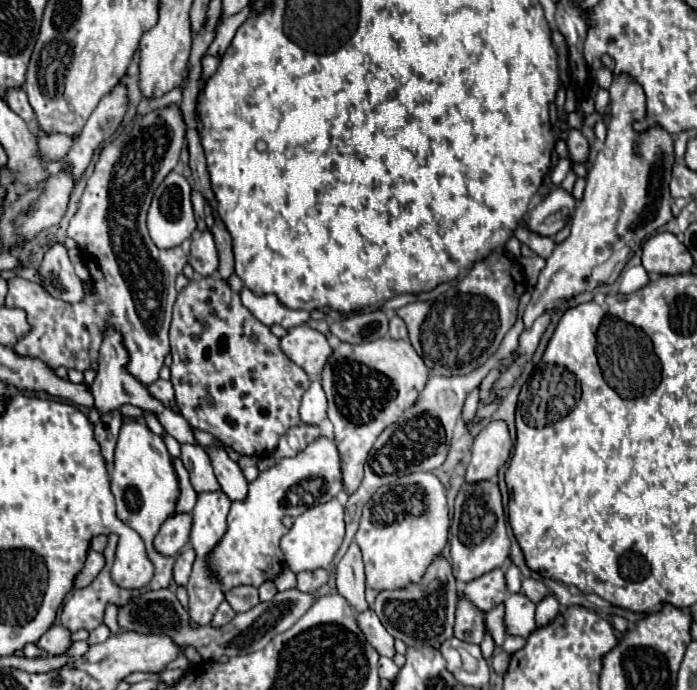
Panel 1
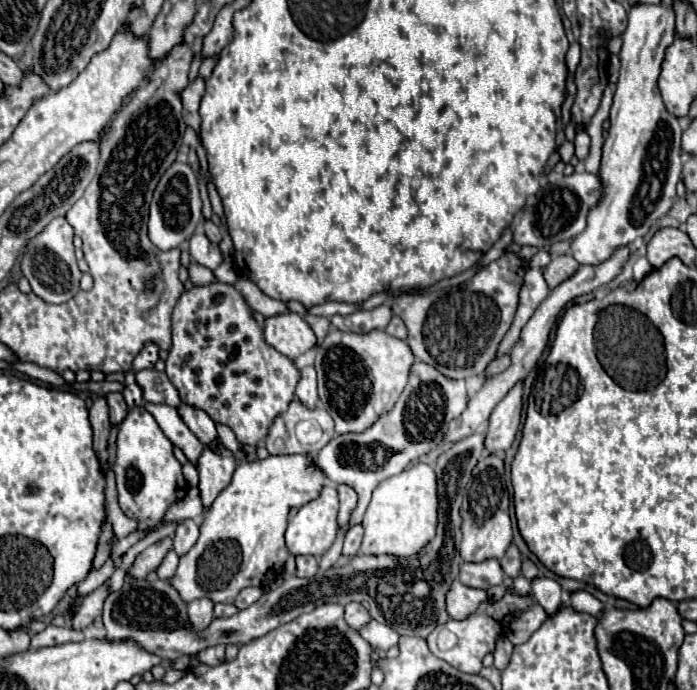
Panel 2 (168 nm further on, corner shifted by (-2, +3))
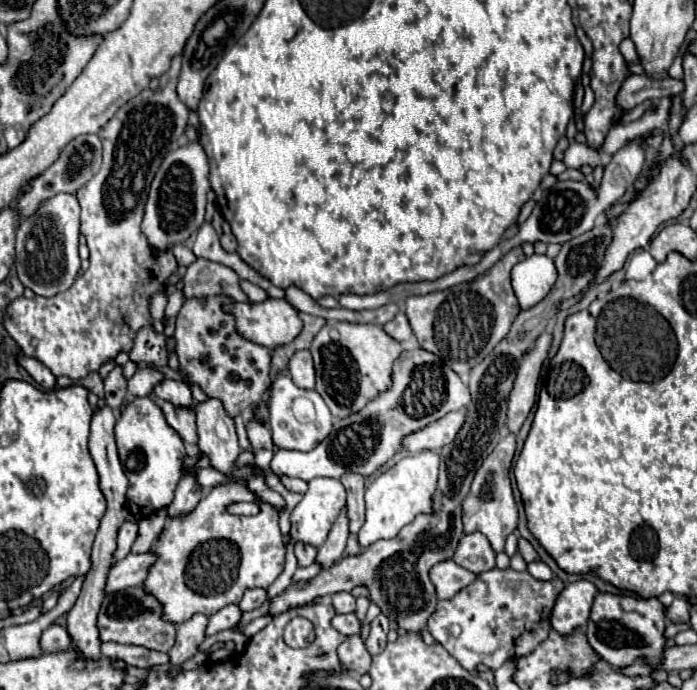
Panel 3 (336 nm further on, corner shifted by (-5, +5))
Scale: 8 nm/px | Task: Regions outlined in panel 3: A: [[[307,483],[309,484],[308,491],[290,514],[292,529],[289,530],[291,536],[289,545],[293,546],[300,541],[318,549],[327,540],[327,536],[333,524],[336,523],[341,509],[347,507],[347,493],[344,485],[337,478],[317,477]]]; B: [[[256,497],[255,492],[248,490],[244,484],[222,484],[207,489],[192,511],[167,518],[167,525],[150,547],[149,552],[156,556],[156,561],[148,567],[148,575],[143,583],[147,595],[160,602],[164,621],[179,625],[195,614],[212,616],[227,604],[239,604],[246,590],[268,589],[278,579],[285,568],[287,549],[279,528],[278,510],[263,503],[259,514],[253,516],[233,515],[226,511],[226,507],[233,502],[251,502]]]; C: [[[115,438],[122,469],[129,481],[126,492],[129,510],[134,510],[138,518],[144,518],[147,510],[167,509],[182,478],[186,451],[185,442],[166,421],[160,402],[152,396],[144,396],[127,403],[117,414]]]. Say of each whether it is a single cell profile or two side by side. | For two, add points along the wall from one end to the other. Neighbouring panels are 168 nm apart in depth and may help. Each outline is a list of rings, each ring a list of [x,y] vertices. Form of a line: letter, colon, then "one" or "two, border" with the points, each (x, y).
A: one
B: one
C: one

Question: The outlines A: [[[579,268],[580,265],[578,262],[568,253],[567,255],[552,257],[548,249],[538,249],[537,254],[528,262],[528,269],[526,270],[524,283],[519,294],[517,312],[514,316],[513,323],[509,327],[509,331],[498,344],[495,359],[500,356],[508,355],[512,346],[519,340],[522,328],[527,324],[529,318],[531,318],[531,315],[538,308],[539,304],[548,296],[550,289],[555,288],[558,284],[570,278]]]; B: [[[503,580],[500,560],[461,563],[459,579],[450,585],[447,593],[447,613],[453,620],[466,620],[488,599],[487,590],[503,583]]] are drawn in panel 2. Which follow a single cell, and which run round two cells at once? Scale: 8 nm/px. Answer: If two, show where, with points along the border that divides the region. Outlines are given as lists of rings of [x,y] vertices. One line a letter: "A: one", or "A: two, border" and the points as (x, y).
A: two, border (552, 257), (541, 271), (545, 283), (550, 288)
B: two, border (458, 580), (470, 587), (483, 588), (486, 591)

